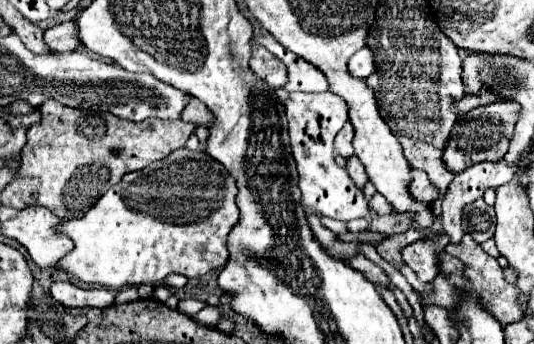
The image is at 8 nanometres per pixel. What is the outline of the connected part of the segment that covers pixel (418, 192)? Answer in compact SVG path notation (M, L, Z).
M413 171L413 183L411 183L411 195L419 199L421 203L431 203L429 201L429 179L423 171Z

